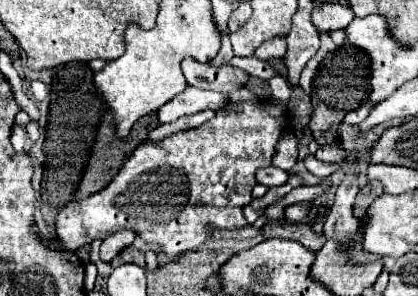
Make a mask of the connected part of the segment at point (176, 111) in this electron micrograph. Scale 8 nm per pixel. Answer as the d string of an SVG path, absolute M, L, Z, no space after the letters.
M186 87L184 93L176 95L164 107L160 107L158 119L160 119L160 123L172 123L180 117L194 115L194 113L200 113L206 109L220 111L226 103L228 103L228 97L224 93L200 91L196 87Z

